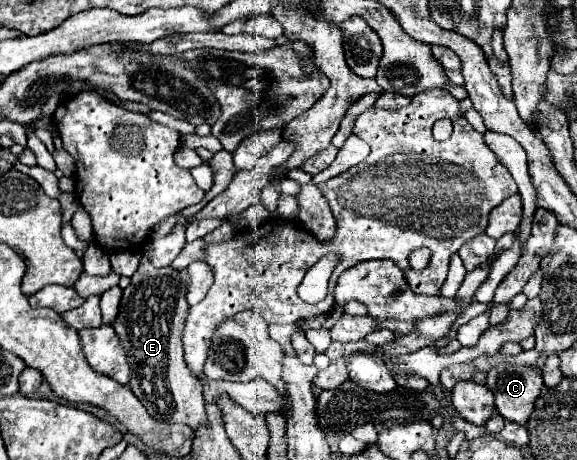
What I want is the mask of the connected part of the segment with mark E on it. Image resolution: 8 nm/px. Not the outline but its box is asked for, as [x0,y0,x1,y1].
[113,256,207,428]

